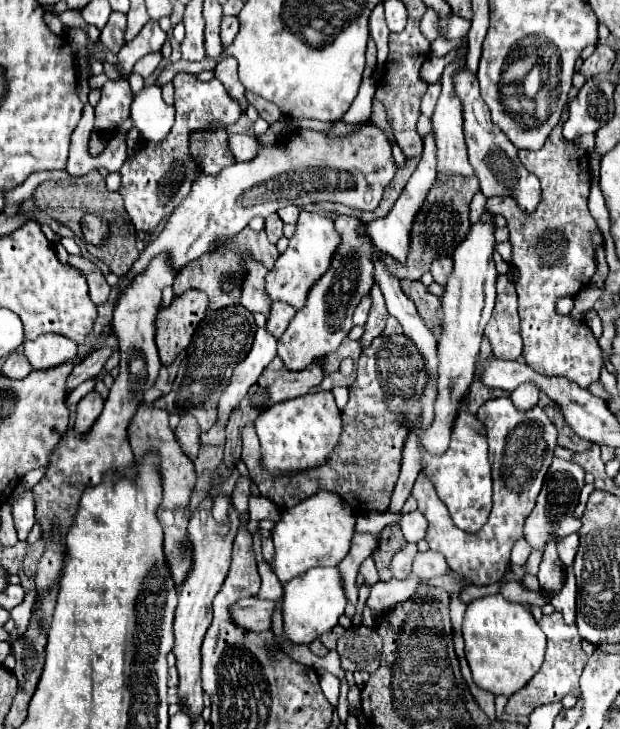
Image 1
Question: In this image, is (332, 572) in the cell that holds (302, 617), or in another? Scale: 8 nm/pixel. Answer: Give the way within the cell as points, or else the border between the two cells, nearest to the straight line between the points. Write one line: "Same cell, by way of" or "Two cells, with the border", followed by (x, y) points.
Same cell, by way of (312, 595)

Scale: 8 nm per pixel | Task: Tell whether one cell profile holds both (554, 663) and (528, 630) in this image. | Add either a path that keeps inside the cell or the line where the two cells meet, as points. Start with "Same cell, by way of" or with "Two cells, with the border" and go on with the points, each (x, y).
Two cells, with the border (509, 698), (514, 693), (520, 691), (520, 689), (523, 689), (540, 670), (542, 663), (544, 663), (547, 637), (542, 629), (540, 629), (538, 623)

